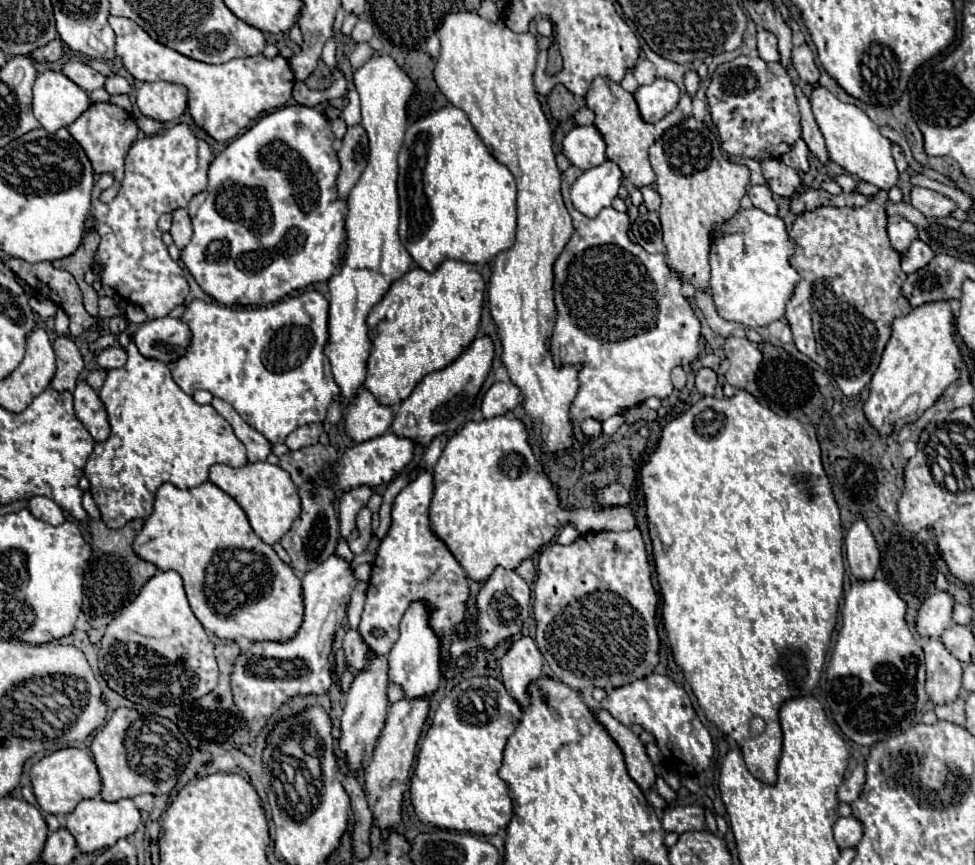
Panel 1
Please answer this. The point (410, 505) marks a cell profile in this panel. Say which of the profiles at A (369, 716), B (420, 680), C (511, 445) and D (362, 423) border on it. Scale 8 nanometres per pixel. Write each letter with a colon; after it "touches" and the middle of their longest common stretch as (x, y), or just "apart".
A: touches (379, 653)
B: touches (429, 622)
C: touches (440, 537)
D: apart

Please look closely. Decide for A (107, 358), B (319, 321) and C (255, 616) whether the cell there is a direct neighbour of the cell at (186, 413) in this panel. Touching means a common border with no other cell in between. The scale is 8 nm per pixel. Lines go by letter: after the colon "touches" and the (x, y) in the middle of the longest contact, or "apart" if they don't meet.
A: touches (122, 365)
B: touches (177, 383)
C: touches (173, 485)

